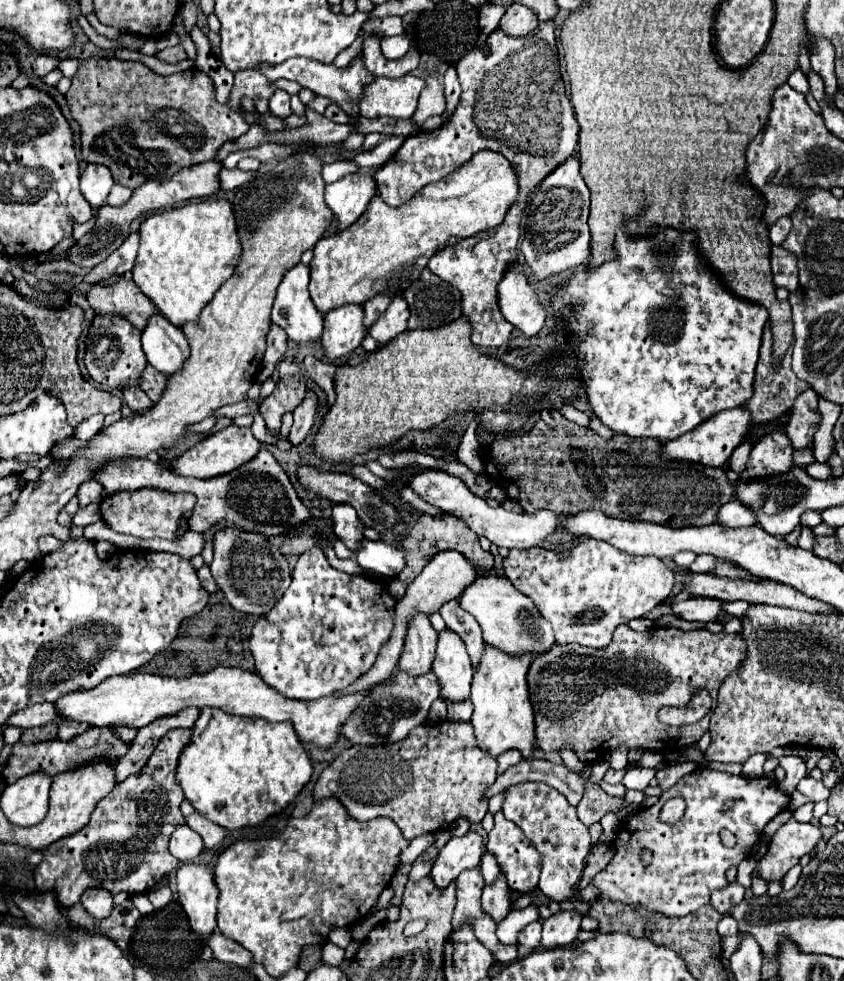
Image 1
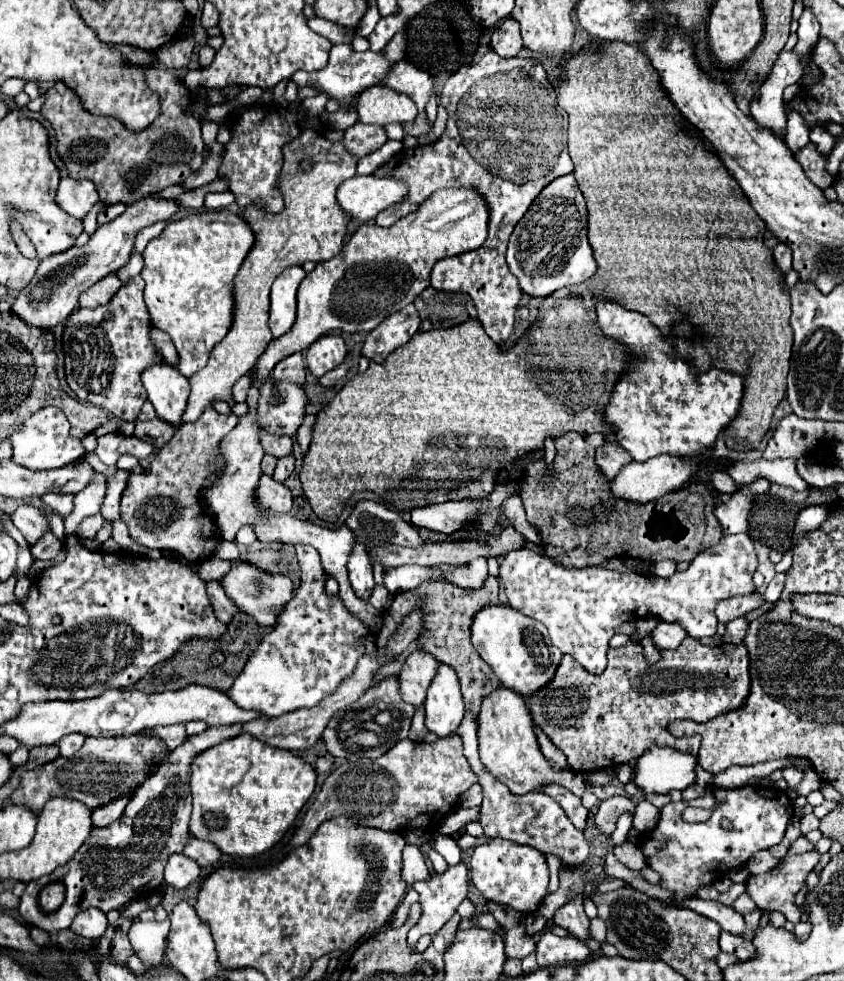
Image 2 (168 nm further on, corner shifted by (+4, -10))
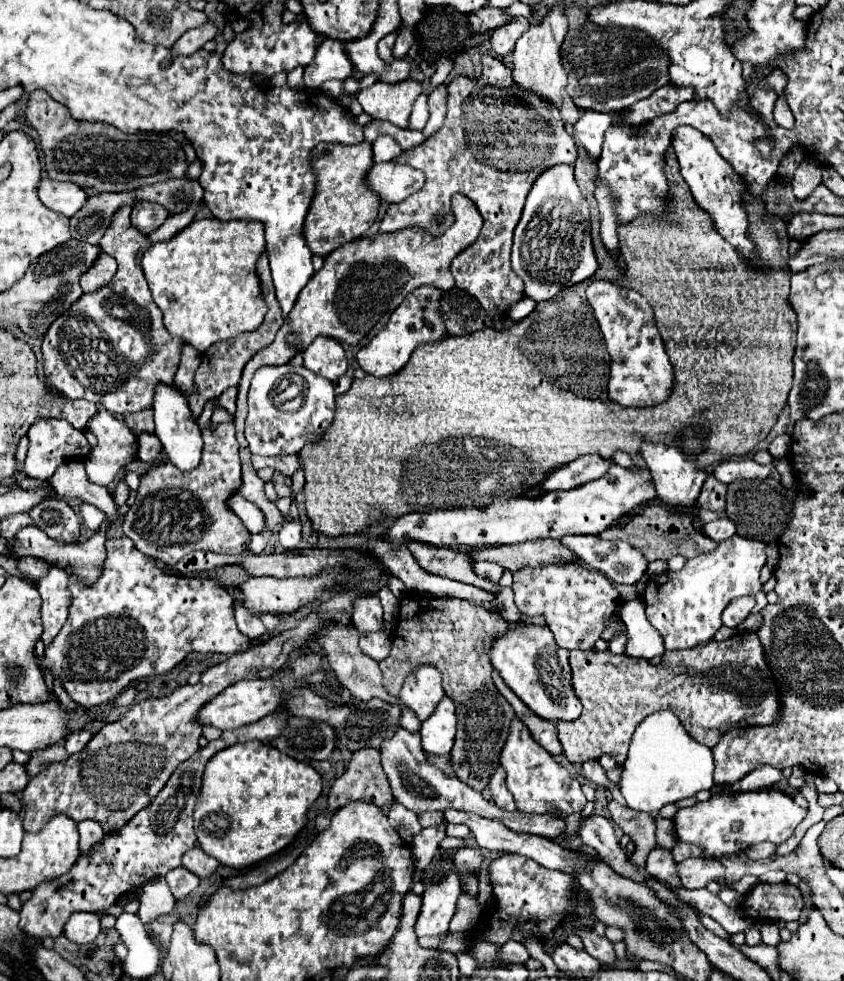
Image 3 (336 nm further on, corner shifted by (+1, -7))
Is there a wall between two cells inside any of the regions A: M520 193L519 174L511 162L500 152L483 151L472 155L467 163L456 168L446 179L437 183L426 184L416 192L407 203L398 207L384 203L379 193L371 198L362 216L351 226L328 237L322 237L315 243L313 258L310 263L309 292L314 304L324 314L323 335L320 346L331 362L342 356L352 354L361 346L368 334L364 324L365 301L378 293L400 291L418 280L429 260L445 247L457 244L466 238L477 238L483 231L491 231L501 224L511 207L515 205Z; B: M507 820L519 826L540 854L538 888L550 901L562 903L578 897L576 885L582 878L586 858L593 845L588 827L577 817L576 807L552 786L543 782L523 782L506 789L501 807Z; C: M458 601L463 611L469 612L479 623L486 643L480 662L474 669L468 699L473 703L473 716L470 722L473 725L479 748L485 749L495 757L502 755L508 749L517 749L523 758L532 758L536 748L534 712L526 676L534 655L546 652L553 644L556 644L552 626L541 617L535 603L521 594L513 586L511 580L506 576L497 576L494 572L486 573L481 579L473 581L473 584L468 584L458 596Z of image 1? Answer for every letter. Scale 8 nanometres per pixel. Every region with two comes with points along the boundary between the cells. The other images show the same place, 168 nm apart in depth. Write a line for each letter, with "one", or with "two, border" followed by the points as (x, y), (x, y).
A: two, border (363, 305), (344, 303), (324, 314)
B: one
C: two, border (486, 644), (489, 643), (508, 654), (521, 654), (527, 651), (531, 651), (534, 654)

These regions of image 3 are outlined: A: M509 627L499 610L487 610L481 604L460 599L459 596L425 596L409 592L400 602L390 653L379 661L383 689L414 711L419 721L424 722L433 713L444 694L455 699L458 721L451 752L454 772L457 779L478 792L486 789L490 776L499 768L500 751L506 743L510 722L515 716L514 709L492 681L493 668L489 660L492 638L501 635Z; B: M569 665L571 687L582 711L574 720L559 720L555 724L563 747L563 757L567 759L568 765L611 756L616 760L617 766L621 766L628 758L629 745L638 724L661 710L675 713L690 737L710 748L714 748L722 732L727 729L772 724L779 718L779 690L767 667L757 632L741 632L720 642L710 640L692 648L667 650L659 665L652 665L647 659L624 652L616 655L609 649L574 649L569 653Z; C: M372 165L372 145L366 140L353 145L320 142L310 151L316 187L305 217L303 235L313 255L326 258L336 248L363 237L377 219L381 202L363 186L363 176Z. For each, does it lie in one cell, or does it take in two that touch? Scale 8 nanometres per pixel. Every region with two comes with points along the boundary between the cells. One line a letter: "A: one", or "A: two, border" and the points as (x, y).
A: two, border (445, 693), (439, 671), (432, 664), (423, 663), (418, 664), (405, 677), (397, 696)
B: one
C: one

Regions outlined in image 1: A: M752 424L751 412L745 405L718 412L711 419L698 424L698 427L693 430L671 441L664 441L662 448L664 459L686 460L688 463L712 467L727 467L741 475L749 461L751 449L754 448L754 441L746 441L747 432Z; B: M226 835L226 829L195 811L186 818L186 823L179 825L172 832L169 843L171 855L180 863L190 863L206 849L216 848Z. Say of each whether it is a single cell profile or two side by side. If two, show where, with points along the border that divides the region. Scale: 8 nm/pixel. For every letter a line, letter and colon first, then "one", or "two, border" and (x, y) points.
A: two, border (745, 441), (730, 454), (726, 463), (727, 466)
B: two, border (185, 823), (199, 834), (205, 849)

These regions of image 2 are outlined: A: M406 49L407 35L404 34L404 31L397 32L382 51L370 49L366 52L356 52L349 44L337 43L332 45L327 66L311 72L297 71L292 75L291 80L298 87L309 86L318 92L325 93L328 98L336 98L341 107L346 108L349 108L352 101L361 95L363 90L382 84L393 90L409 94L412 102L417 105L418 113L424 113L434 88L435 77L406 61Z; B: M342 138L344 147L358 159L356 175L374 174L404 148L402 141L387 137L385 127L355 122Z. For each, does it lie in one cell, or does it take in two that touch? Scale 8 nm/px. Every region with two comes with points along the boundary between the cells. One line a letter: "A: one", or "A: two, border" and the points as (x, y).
A: two, border (404, 58), (400, 58), (390, 67), (381, 83)
B: two, border (389, 139), (373, 150), (358, 159)

